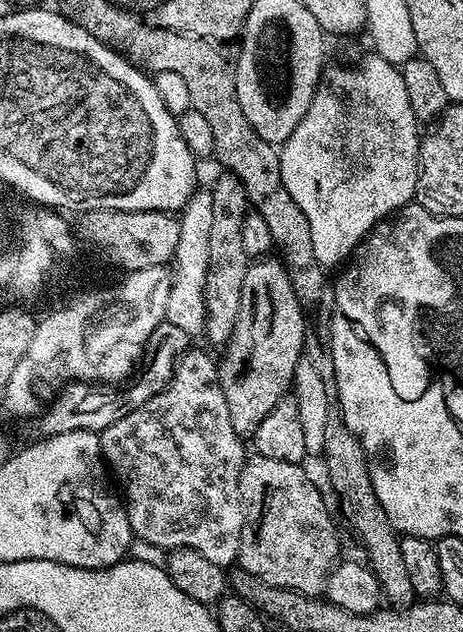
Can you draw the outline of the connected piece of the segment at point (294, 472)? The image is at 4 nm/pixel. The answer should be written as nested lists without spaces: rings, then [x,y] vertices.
[[[256,454],[250,456],[250,460],[246,459],[242,463],[241,473],[237,479],[241,537],[237,540],[236,563],[247,574],[271,586],[293,588],[305,596],[320,597],[325,590],[325,577],[329,569],[338,563],[342,555],[341,540],[337,537],[337,528],[329,517],[325,500],[301,464],[279,462],[279,458],[267,458]]]

